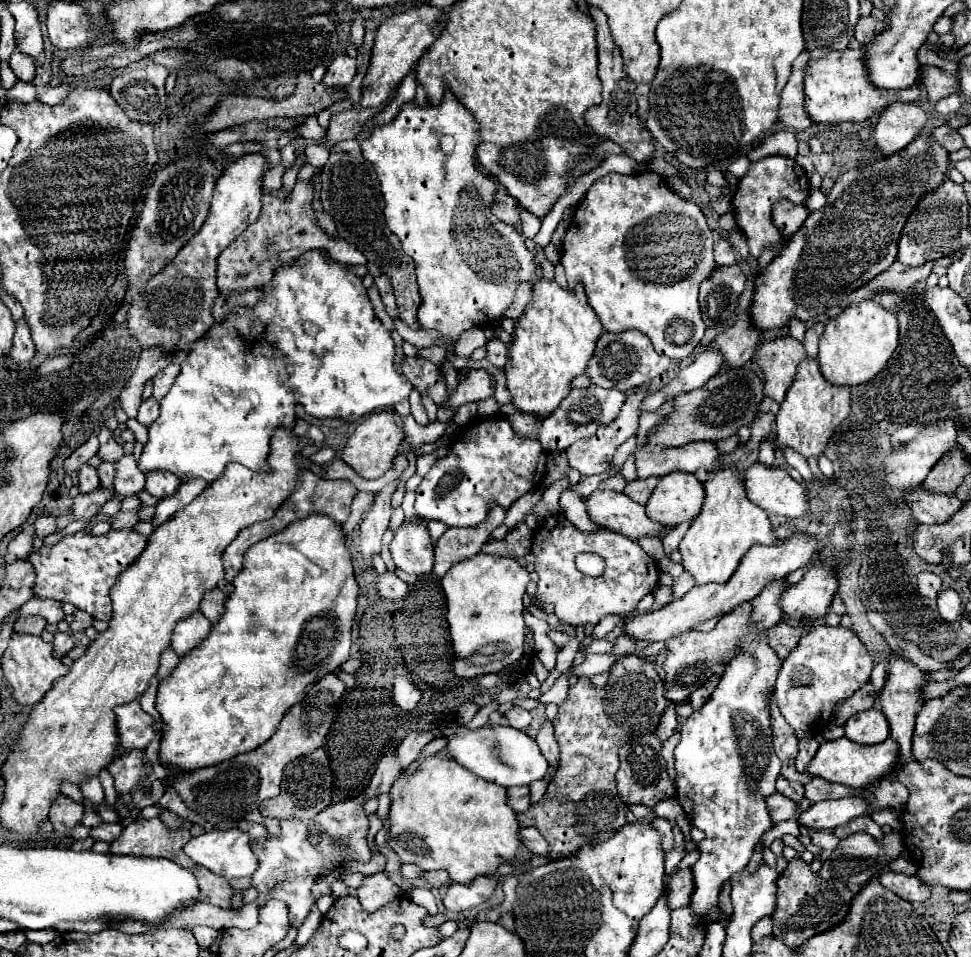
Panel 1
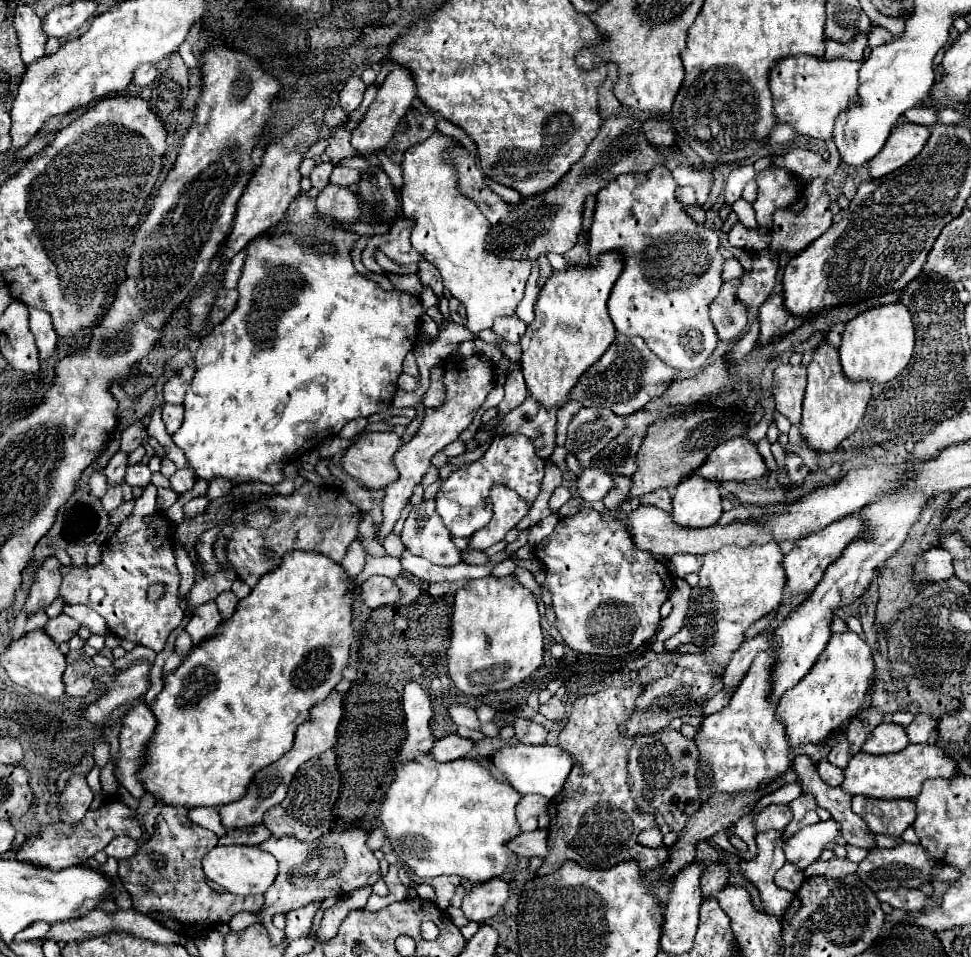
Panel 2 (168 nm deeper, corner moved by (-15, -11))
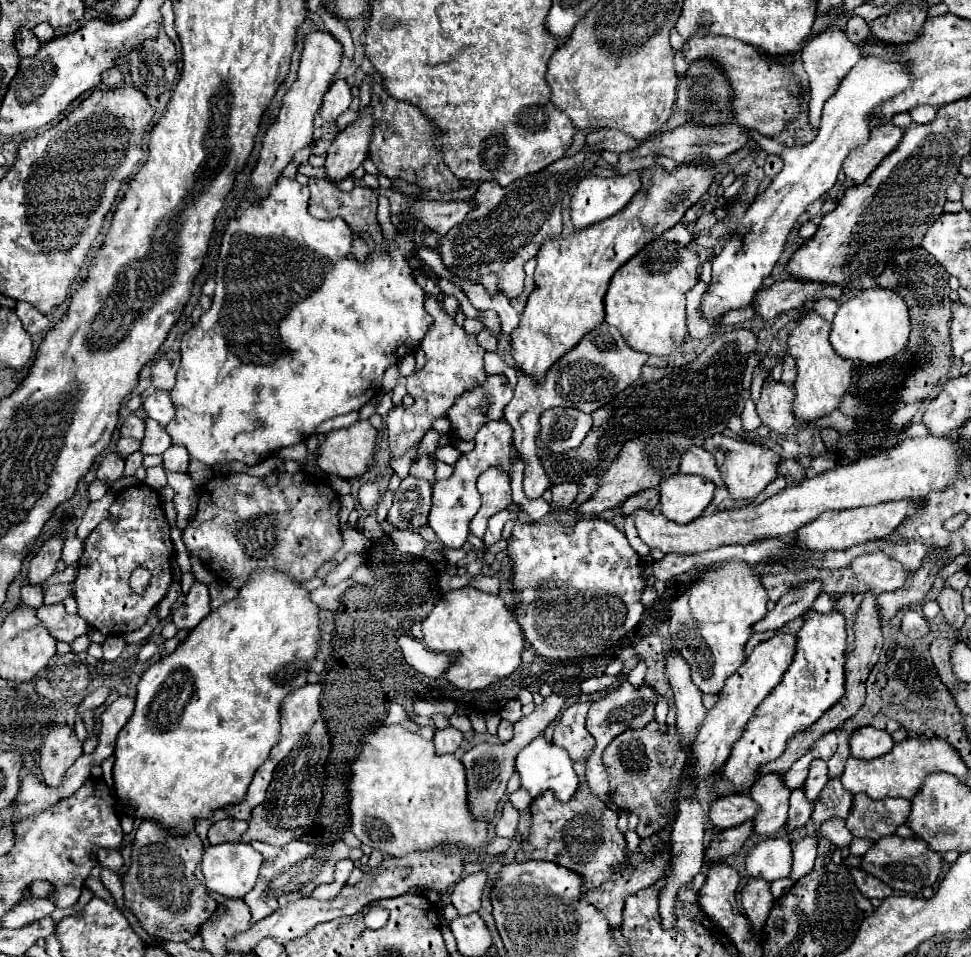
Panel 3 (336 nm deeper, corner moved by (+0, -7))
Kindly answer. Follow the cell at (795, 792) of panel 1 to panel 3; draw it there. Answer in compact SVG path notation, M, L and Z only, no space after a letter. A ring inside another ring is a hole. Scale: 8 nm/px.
M794 789L790 795L790 815L788 815L788 825L786 829L798 829L802 827L810 815L812 815L814 803L810 803L804 795L804 789Z

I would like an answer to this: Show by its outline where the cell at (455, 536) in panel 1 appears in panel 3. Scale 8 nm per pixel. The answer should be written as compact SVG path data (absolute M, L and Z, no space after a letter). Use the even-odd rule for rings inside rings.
M486 469L478 477L478 493L482 495L482 507L470 521L470 531L478 537L484 537L488 519L498 511L510 507L510 477L508 473L500 473L498 469Z

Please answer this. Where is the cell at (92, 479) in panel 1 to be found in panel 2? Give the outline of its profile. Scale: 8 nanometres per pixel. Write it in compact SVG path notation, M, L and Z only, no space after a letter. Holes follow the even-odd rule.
M117 451L103 469L103 475L107 477L107 483L121 483L125 469L127 469L127 453Z

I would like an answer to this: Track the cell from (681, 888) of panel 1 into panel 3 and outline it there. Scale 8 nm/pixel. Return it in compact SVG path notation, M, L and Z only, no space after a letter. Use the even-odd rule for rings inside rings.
M746 821L744 825L720 831L716 835L716 839L710 843L704 861L724 861L730 853L738 853L740 847L744 845L744 841L752 835L752 821Z

